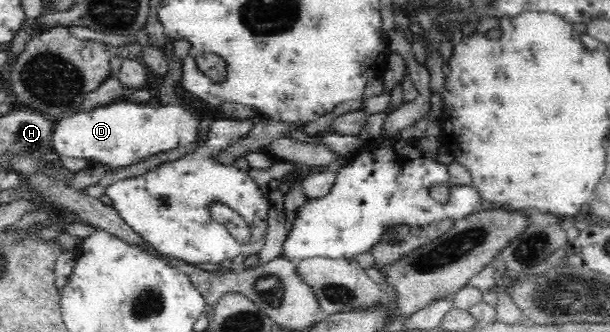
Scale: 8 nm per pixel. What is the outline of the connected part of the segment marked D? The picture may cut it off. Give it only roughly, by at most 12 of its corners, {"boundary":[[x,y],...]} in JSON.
{"boundary":[[122,100],[60,118],[51,146],[116,170],[191,147],[199,107]]}

